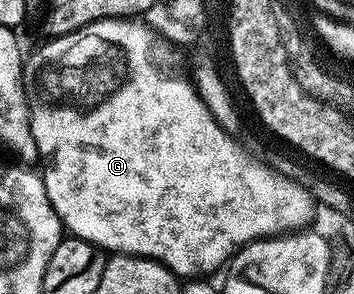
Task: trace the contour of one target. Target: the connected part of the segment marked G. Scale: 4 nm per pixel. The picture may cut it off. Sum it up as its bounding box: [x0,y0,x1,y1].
[24,18,318,278]

